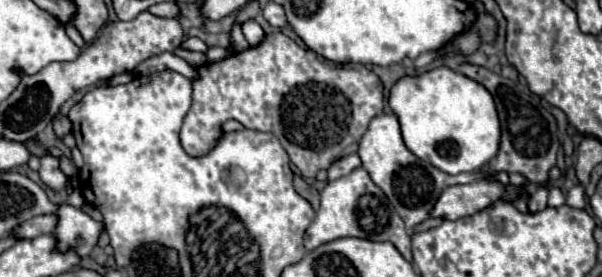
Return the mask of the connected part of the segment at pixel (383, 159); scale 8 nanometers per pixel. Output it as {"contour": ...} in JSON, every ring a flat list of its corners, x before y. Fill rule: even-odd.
{"contour":[[378,115,370,121,368,131,364,133,360,141,358,155,362,159,362,167,368,171,370,179,384,191,384,195,390,199,392,207,398,211,402,221,408,229,416,227,418,223,426,221,430,217,430,211,442,191,450,185,458,183,472,183,478,179,486,179,486,173,474,171,474,173,460,173,456,177,432,167,430,163,420,163,420,159,410,153,402,141,400,135,400,123,396,115]]}

